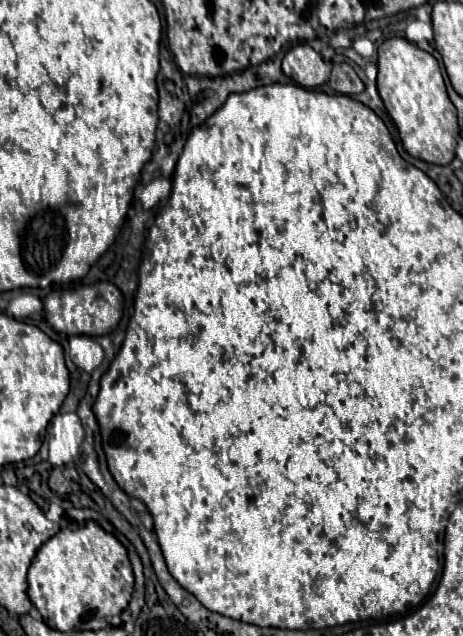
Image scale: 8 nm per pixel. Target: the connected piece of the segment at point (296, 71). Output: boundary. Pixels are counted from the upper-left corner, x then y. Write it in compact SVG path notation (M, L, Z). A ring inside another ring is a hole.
M297 45L283 57L283 73L295 83L313 89L329 79L331 69L315 49L309 45Z

